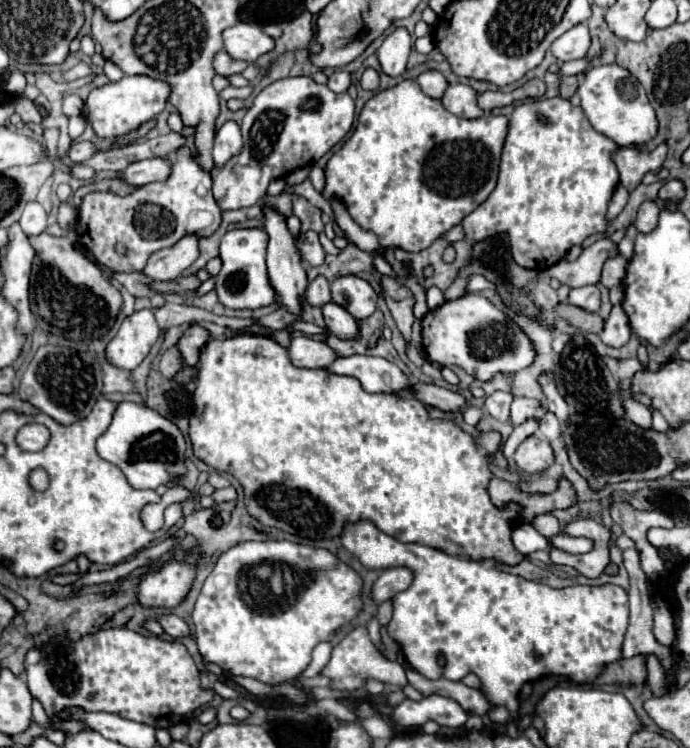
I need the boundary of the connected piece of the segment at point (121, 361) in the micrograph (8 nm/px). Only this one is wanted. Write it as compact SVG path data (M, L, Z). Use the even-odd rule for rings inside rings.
M135 310L127 316L115 334L115 338L105 348L105 358L111 366L133 370L149 354L151 346L159 338L159 326L151 310Z

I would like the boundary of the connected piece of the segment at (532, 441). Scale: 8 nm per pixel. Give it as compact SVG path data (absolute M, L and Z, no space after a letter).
M529 436L515 450L515 464L527 474L539 474L553 464L553 450L545 438Z

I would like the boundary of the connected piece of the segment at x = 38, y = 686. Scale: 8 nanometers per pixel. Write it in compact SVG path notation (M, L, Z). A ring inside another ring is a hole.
M107 628L95 634L85 634L79 640L53 636L45 644L27 652L25 682L33 698L43 704L53 728L63 732L85 730L77 720L61 722L53 716L69 706L113 712L121 718L143 722L153 728L169 728L183 722L195 708L213 698L213 690L201 688L199 670L187 648L177 640L167 642L127 628Z

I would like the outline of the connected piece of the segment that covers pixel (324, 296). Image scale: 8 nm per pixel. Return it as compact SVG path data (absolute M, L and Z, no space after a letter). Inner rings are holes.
M317 276L315 280L309 282L307 286L307 292L305 292L305 298L311 306L323 306L331 300L329 296L329 280L325 276Z

